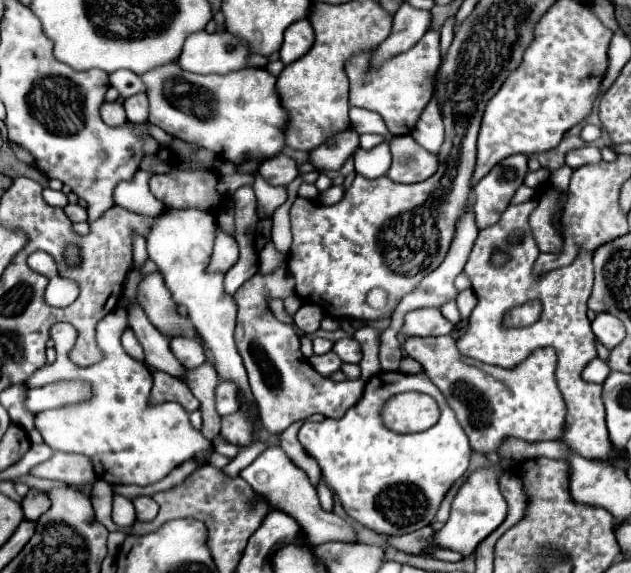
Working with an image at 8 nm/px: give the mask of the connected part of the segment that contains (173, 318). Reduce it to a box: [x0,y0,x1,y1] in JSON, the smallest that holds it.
[138,273,202,343]

